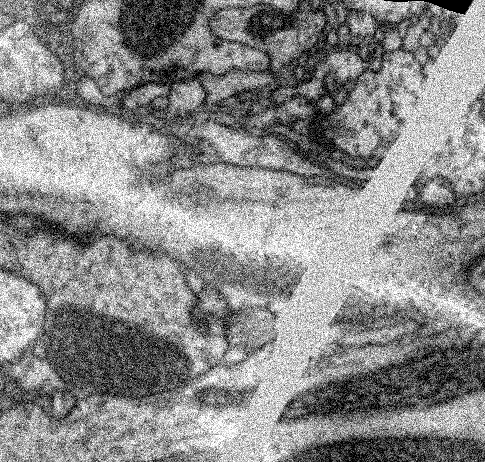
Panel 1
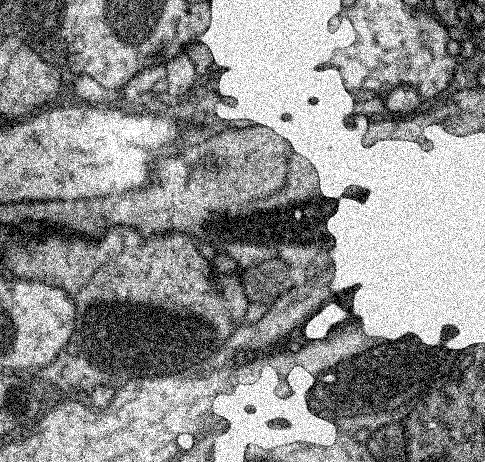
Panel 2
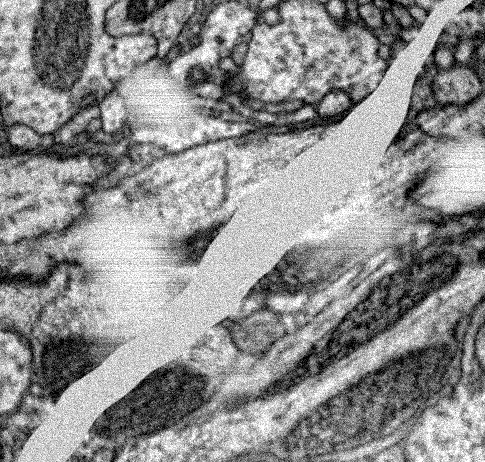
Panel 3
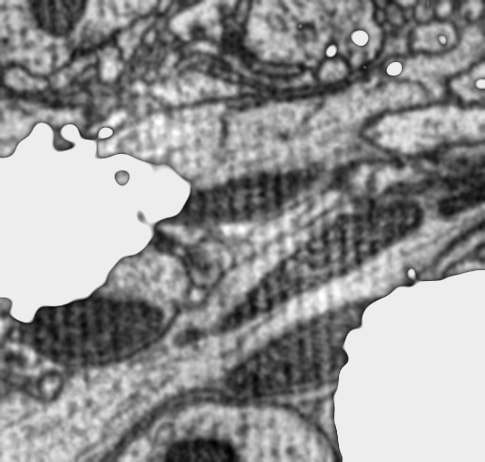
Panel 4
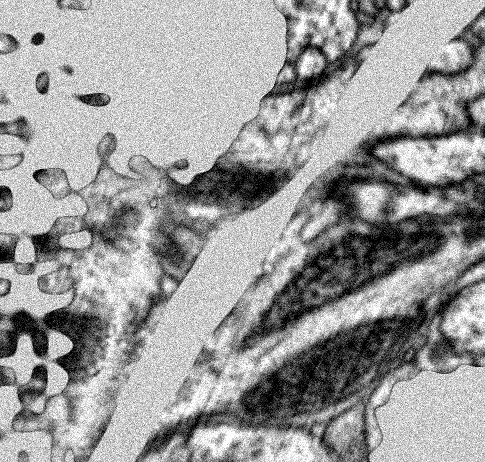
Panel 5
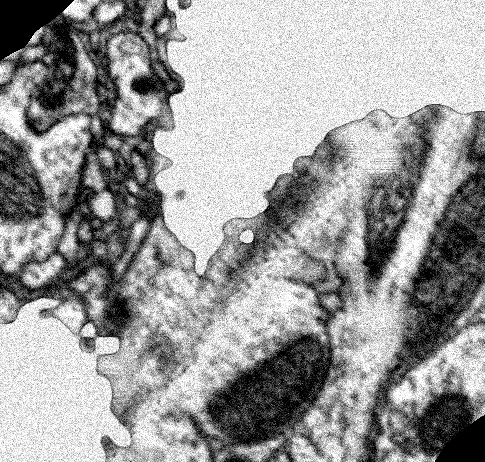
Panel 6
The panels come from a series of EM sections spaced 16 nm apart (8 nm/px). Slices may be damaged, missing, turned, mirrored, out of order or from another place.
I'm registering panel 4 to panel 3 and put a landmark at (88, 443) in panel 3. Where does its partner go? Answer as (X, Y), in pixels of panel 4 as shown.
(36, 364)

